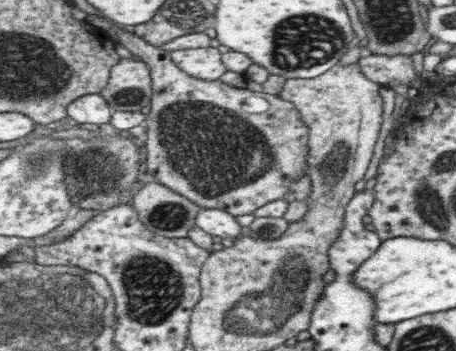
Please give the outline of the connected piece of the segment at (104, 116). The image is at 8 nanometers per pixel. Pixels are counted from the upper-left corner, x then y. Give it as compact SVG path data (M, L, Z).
M101 93L82 96L68 107L69 117L78 124L110 124L114 112Z

